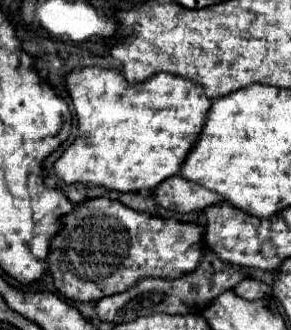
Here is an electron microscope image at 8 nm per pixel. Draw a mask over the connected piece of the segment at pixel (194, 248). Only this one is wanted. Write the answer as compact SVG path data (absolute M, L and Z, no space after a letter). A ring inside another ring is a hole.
M90 199L84 205L74 207L70 215L64 217L66 225L62 231L52 239L50 253L48 253L48 265L50 273L54 277L54 285L66 299L72 301L100 301L108 295L122 293L142 281L144 277L166 277L176 279L180 275L186 275L198 267L202 255L204 255L204 227L196 223L182 223L176 219L160 219L150 217L122 205L120 201L110 199Z

